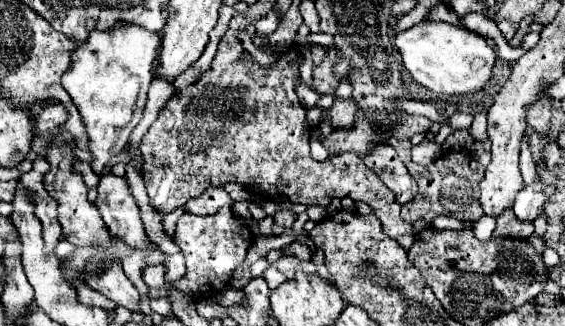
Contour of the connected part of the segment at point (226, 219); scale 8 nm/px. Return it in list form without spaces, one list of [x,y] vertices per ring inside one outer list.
[[[226,205],[218,213],[206,217],[184,213],[178,219],[174,241],[182,249],[188,267],[186,275],[176,283],[176,287],[192,297],[208,297],[220,291],[220,281],[216,279],[228,281],[234,269],[244,261],[252,243],[252,235],[246,229],[246,225],[242,227],[242,223],[234,217],[232,207]]]

